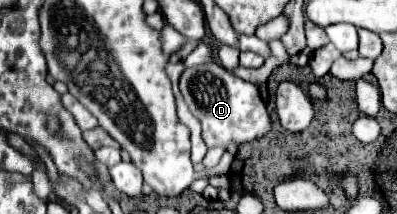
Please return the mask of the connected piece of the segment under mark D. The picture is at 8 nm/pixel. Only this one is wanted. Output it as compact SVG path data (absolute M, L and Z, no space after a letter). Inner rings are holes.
M214 61L186 67L180 77L180 91L190 113L202 123L202 139L208 147L226 147L230 141L236 141L238 145L254 141L270 129L270 117L262 103L260 89Z

